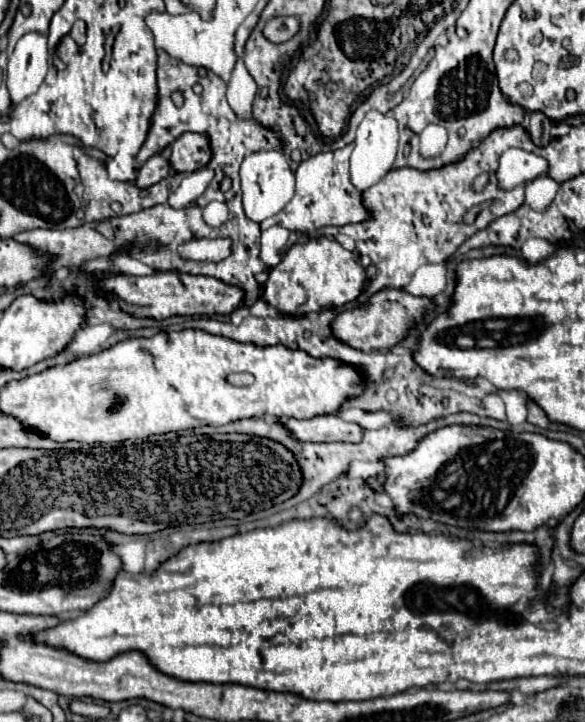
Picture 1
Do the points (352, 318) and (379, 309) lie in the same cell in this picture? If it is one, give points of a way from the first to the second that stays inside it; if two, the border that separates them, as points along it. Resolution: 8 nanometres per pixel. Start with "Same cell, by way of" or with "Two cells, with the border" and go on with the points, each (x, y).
Same cell, by way of (365, 317)

